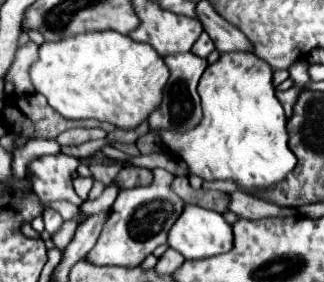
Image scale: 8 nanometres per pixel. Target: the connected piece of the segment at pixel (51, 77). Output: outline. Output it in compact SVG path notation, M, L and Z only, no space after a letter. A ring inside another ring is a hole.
M90 31L60 41L44 41L38 51L38 61L30 65L30 81L34 91L42 93L48 99L48 105L66 119L98 119L130 129L142 123L160 103L160 93L168 81L168 67L146 43L138 43L116 31Z

